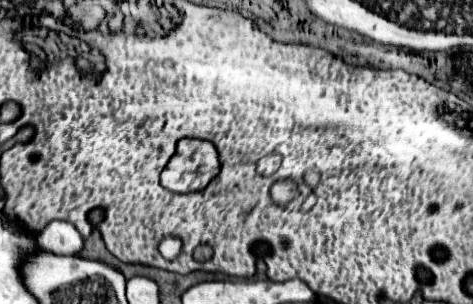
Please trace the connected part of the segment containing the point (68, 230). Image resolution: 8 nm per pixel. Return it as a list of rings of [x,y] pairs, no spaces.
[[[54,220],[38,234],[38,244],[58,255],[76,255],[84,247],[84,238],[72,222]]]

